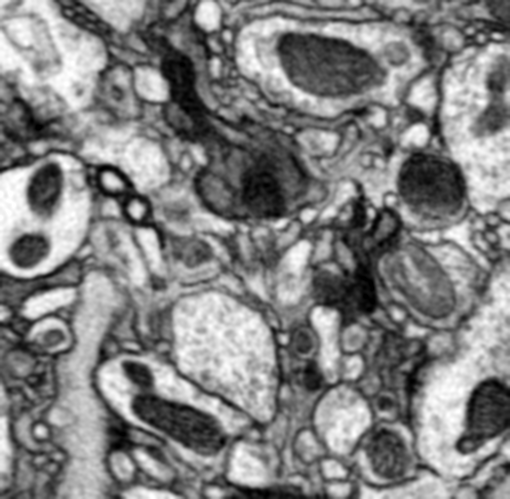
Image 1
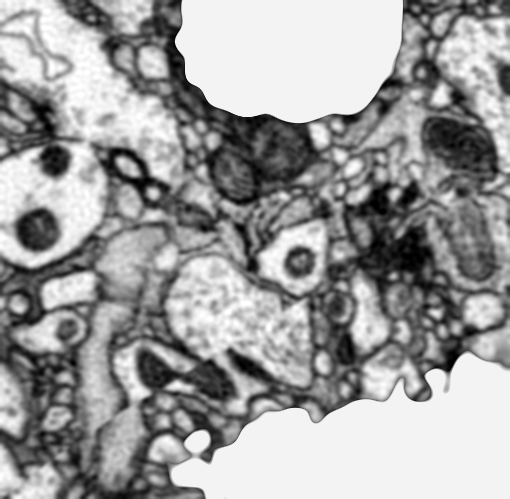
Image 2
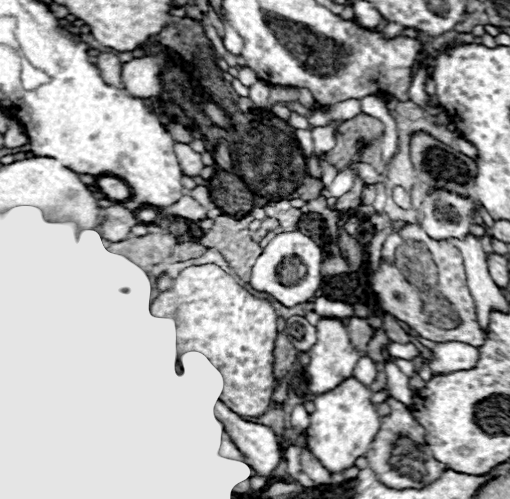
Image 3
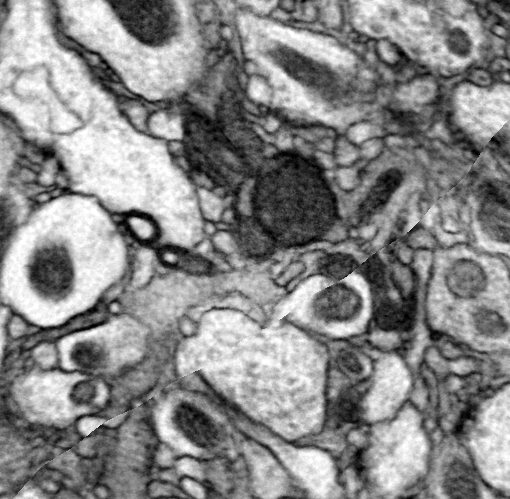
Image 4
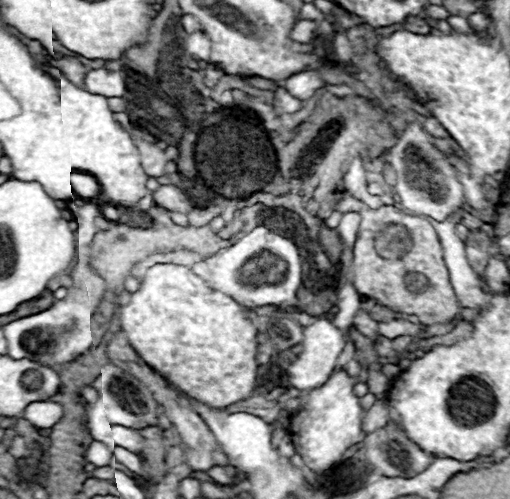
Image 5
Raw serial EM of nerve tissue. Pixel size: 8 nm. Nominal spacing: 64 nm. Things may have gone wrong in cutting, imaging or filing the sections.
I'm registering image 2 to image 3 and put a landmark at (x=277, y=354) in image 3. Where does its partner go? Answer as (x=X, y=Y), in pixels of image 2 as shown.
(x=314, y=328)

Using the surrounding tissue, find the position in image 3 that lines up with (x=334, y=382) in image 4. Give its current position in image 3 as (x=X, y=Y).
(x=281, y=352)

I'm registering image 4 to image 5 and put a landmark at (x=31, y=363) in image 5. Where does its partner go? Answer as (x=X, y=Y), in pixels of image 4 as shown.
(x=82, y=376)

